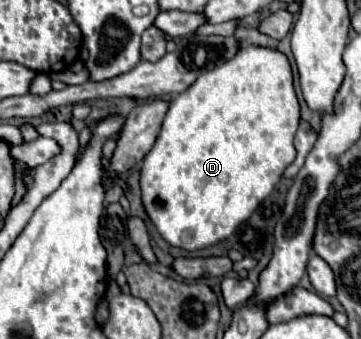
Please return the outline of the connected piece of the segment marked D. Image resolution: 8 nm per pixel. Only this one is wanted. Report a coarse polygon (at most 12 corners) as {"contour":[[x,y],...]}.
{"contour":[[243,46],[171,100],[143,208],[195,252],[295,160],[285,54]]}

